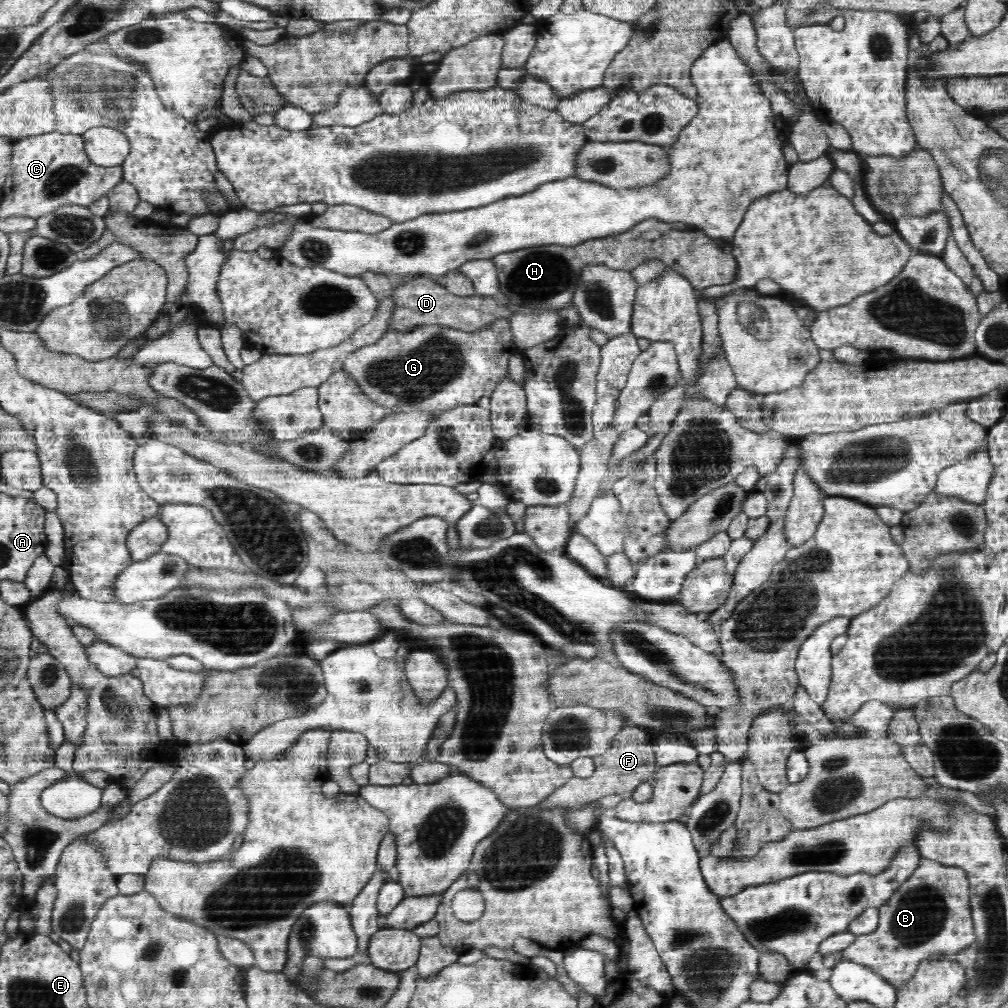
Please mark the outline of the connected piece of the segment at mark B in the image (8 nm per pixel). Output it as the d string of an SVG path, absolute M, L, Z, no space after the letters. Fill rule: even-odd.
M921 857L919 860L919 865L916 867L916 870L910 875L910 878L906 882L901 883L897 887L896 892L884 903L882 906L879 906L879 923L876 927L876 930L873 930L871 933L860 935L855 938L855 941L841 951L842 958L844 960L850 960L851 962L866 964L867 967L874 968L878 971L888 982L894 983L899 989L904 988L905 984L912 978L912 975L916 972L918 966L926 958L930 958L932 954L956 954L962 948L969 947L976 940L973 920L972 920L972 911L971 911L971 902L970 902L970 891L968 884L967 871L960 868L959 866L946 866L944 863L938 862L935 859L929 859Z

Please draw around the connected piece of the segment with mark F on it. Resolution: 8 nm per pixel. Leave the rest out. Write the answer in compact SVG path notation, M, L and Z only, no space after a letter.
M627 725L616 734L612 747L608 748L605 754L600 754L593 759L595 771L590 778L577 776L570 778L566 785L544 798L538 805L546 810L557 810L562 807L575 809L576 806L588 805L610 794L620 794L622 798L626 798L634 793L639 785L648 783L657 771L655 748L655 739L648 734L646 727Z

